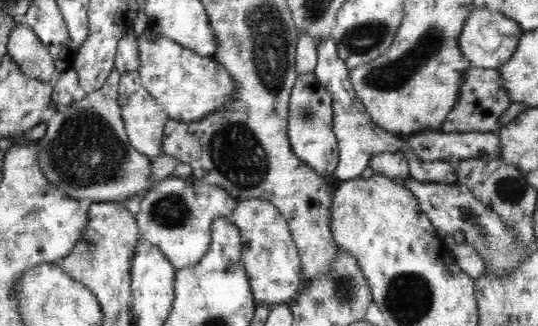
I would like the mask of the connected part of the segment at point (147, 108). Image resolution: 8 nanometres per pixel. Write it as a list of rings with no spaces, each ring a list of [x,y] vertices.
[[[137,70],[121,75],[118,91],[118,103],[122,108],[127,139],[135,150],[147,155],[149,158],[154,159],[156,156],[161,156],[164,153],[162,140],[165,136],[165,125],[169,118],[160,104],[143,87],[140,72]]]

